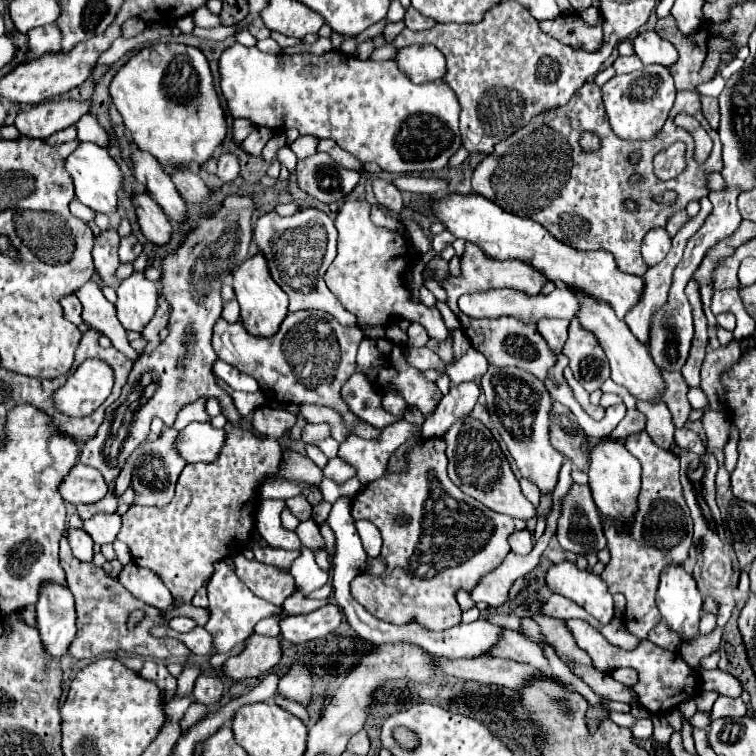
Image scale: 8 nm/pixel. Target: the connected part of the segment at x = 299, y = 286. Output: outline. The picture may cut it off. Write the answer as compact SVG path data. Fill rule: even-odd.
M304 208L300 214L290 218L282 218L276 212L266 212L254 224L254 240L268 258L272 278L288 294L288 311L324 310L342 322L342 326L356 326L358 322L354 314L344 310L324 284L324 274L336 258L336 238L338 234L334 220L326 212L310 208Z

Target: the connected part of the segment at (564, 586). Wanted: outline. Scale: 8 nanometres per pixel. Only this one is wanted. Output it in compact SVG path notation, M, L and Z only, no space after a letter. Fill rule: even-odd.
M560 562L548 570L546 582L552 592L558 592L580 604L602 626L612 622L614 598L600 576L590 574L588 570L582 572L576 568L576 564Z

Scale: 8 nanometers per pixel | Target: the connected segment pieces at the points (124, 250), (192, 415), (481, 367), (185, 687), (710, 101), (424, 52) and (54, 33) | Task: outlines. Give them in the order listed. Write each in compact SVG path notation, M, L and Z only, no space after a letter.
M130 234L128 238L120 240L120 262L122 264L134 264L134 260L140 256L142 244Z
M200 400L200 402L194 402L194 404L190 404L190 406L186 406L180 414L178 414L178 418L176 418L176 422L174 422L174 430L182 430L186 424L190 424L192 420L198 420L198 422L210 422L210 416L206 414L206 410L204 410L204 402L206 400Z
M470 348L456 364L446 366L446 372L448 372L452 384L460 384L464 380L478 380L478 378L482 378L482 374L486 374L486 370L488 370L486 358L480 352L476 352L474 348Z
M186 666L186 670L178 676L178 690L176 690L176 696L188 696L192 694L192 688L194 688L194 680L200 676L198 668L196 666Z
M700 96L700 102L702 102L702 114L706 116L708 124L718 130L718 122L720 122L720 114L718 114L718 100L716 98L708 98L708 96Z
M430 44L398 48L398 68L416 84L438 80L446 72L446 60L442 52Z
M46 24L28 32L28 46L32 56L40 58L44 54L54 54L60 50L60 30L56 24Z

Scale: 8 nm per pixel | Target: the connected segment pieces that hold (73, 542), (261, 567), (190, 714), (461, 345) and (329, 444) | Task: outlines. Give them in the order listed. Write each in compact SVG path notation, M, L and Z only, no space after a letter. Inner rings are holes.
M68 528L66 532L66 538L70 542L70 548L72 548L72 554L82 560L82 562L90 562L92 556L94 556L94 550L92 550L92 538L80 528L80 530L72 530Z
M238 554L232 558L234 572L238 578L258 596L264 598L270 604L282 606L284 600L296 592L296 580L290 576L288 570L282 570L278 566L270 566L258 560L248 560L244 554Z
M198 702L198 704L192 704L192 706L188 708L188 712L186 712L186 716L184 716L182 722L180 722L180 724L182 724L182 732L184 732L188 726L192 726L194 722L198 722L200 718L204 718L206 712L208 712L208 708L206 708L204 704L200 704L200 702Z
M458 328L458 330L452 330L450 332L452 336L452 348L454 348L454 360L458 360L468 348L470 348L470 340L466 340L464 332Z
M326 438L324 442L318 442L316 444L328 458L336 458L338 456L338 448L340 448L340 444L334 440L334 438Z

